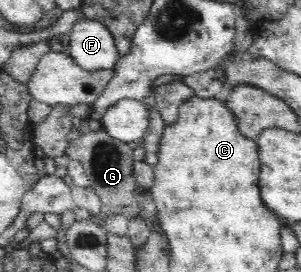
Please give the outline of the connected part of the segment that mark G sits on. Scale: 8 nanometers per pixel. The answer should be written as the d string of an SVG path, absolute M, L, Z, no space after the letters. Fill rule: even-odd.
M102 127L96 131L85 132L80 137L70 141L65 149L70 160L77 160L83 164L86 176L91 181L90 188L96 191L101 199L101 213L99 217L104 221L110 216L119 214L130 221L139 216L141 208L137 202L136 179L133 175L133 149L119 139L114 139Z

